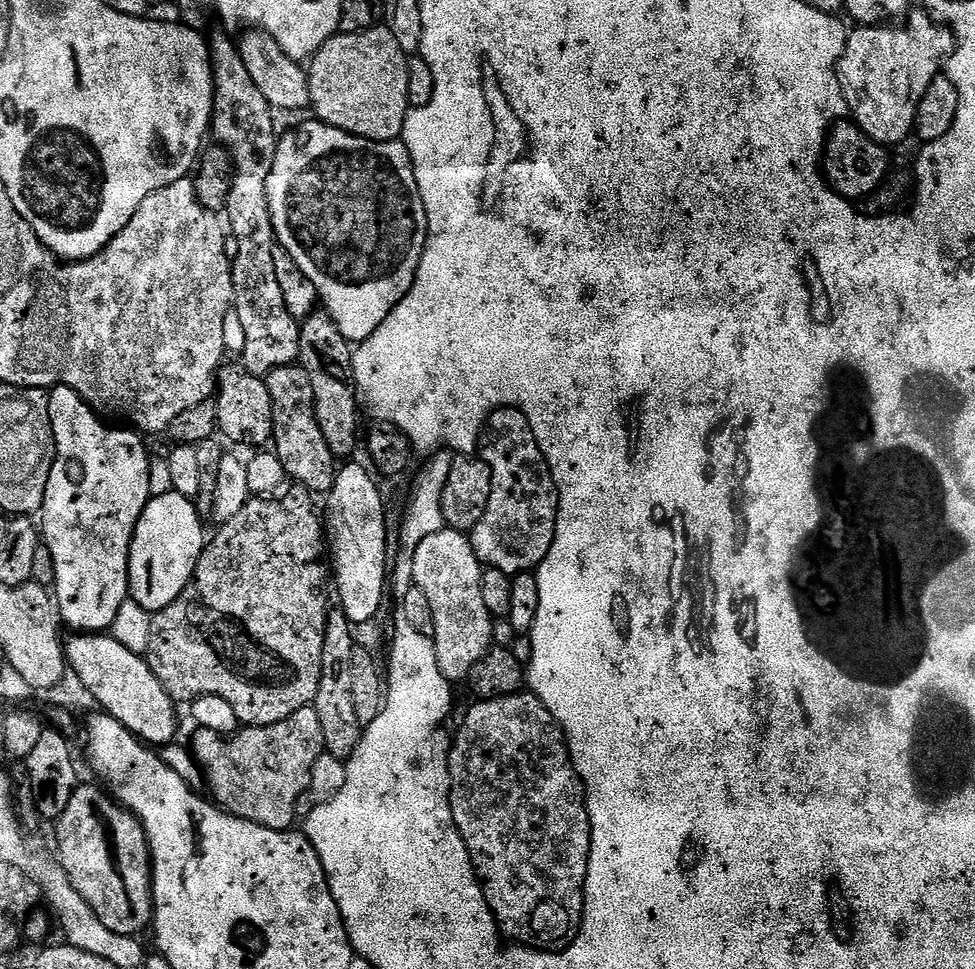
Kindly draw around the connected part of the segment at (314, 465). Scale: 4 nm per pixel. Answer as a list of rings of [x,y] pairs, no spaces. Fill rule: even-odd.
[[[299,363],[287,364],[268,373],[266,383],[270,390],[270,402],[272,403],[274,451],[276,457],[282,462],[285,477],[292,479],[293,476],[299,487],[312,494],[331,492],[336,481],[338,460],[333,456],[330,446],[326,446],[326,438],[322,438],[322,426],[318,426],[318,418],[314,408],[314,390],[310,386],[310,378],[306,378],[306,370],[300,367]]]

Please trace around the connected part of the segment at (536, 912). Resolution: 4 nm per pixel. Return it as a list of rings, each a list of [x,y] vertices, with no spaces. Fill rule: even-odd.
[[[528,690],[515,692],[512,696],[495,696],[492,700],[481,699],[465,714],[460,729],[451,737],[448,769],[452,779],[452,817],[456,829],[460,831],[462,842],[466,842],[466,850],[472,859],[472,869],[480,880],[490,910],[496,915],[497,925],[503,931],[510,929],[511,939],[521,940],[530,946],[556,950],[567,945],[576,937],[584,917],[584,879],[588,873],[592,827],[588,817],[588,801],[584,799],[584,782],[576,773],[572,755],[568,752],[568,743],[564,740],[564,732],[550,710],[546,710],[539,698]]]

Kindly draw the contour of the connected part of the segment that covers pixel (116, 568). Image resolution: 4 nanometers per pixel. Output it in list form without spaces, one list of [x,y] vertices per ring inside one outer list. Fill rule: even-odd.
[[[57,386],[51,389],[48,405],[50,406],[50,418],[52,419],[54,438],[56,439],[56,461],[50,470],[50,482],[46,482],[46,498],[44,499],[42,509],[42,517],[44,516],[42,544],[49,548],[50,554],[52,555],[52,571],[54,573],[54,581],[56,580],[54,599],[61,621],[65,625],[77,624],[80,627],[77,629],[83,630],[85,633],[96,634],[101,630],[111,629],[115,621],[115,616],[130,596],[130,589],[128,587],[128,552],[132,549],[132,539],[134,538],[134,530],[136,529],[138,518],[142,514],[142,510],[146,510],[148,501],[154,492],[154,489],[152,489],[152,472],[148,469],[148,461],[150,461],[148,445],[145,437],[131,427],[107,428],[100,421],[103,419],[72,388],[61,388]]]

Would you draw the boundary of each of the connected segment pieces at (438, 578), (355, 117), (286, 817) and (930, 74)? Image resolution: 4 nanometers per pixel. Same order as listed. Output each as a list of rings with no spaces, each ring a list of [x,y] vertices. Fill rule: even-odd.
[[[447,526],[436,534],[430,534],[428,538],[422,538],[422,544],[414,554],[412,578],[415,587],[426,594],[430,614],[434,614],[434,643],[440,673],[449,682],[467,681],[470,670],[474,670],[474,662],[482,659],[494,644],[494,617],[486,610],[486,602],[482,602],[482,565],[474,554],[471,539],[465,533],[456,532]]]
[[[383,26],[367,28],[365,32],[329,35],[328,41],[316,49],[316,55],[311,57],[306,68],[310,86],[310,108],[311,111],[316,111],[313,112],[315,119],[367,140],[400,140],[410,111],[407,96],[408,59],[402,46],[398,46],[394,39],[394,34],[390,34],[390,30]]]
[[[315,707],[298,710],[290,718],[270,726],[244,726],[231,735],[202,727],[197,727],[195,731],[190,751],[199,765],[199,771],[208,779],[208,788],[213,796],[211,799],[232,816],[249,820],[258,826],[266,826],[270,830],[289,831],[295,825],[292,823],[296,820],[296,807],[310,789],[314,762],[318,762],[318,758],[325,755],[322,722],[318,722]]]
[[[921,10],[909,11],[906,22],[901,28],[884,28],[888,26],[856,26],[853,27],[853,32],[847,33],[844,49],[842,50],[842,58],[836,63],[836,73],[838,74],[838,82],[842,86],[842,94],[846,98],[848,103],[848,111],[851,119],[862,131],[866,133],[868,137],[874,142],[883,144],[885,146],[894,146],[898,142],[902,142],[902,138],[913,135],[916,127],[916,115],[918,114],[919,104],[922,102],[923,95],[926,94],[926,90],[930,88],[930,84],[934,82],[936,76],[941,75],[942,69],[945,67],[946,61],[952,54],[952,49],[956,46],[956,38],[951,28],[935,21],[927,11]]]

